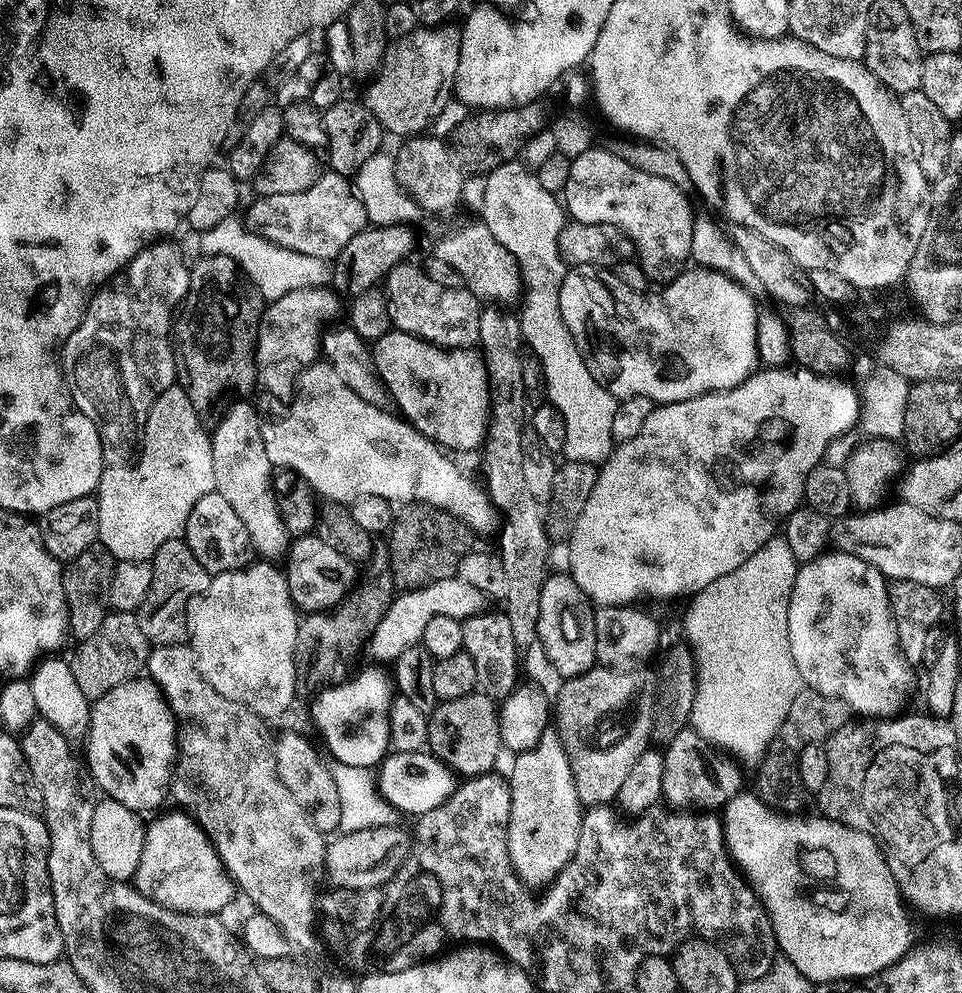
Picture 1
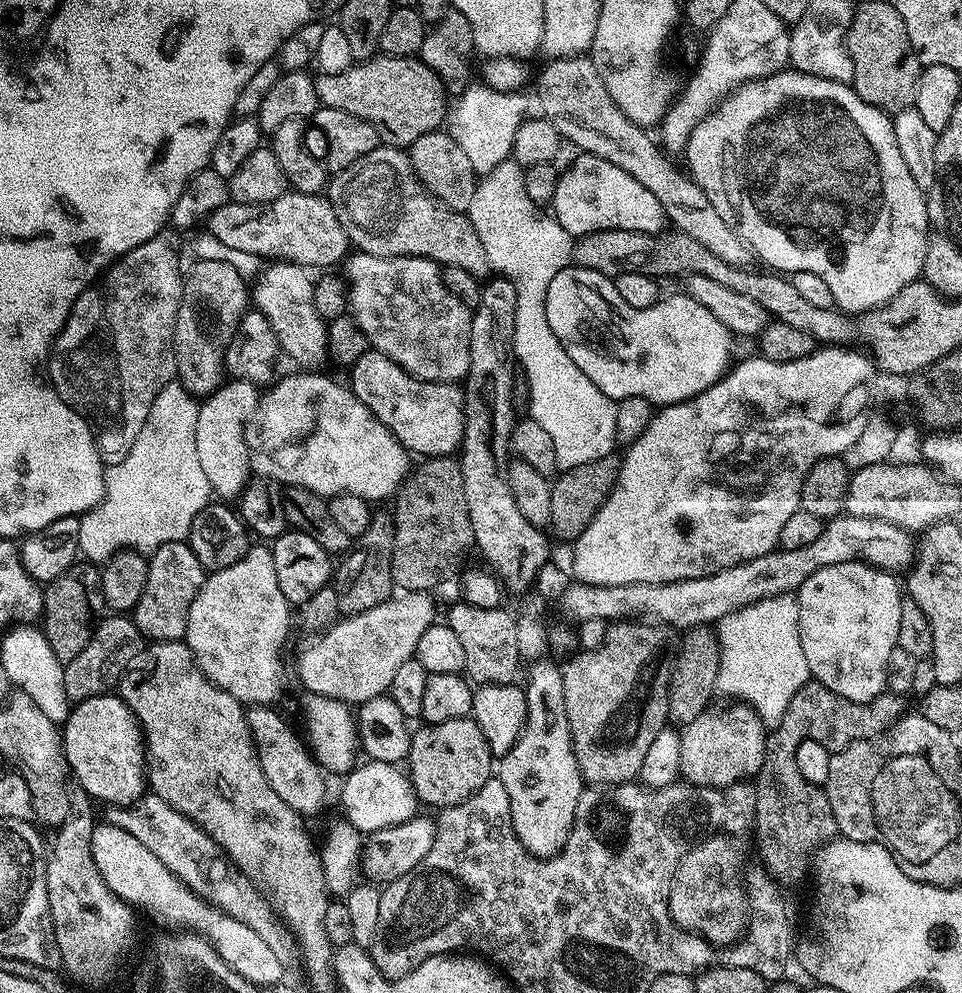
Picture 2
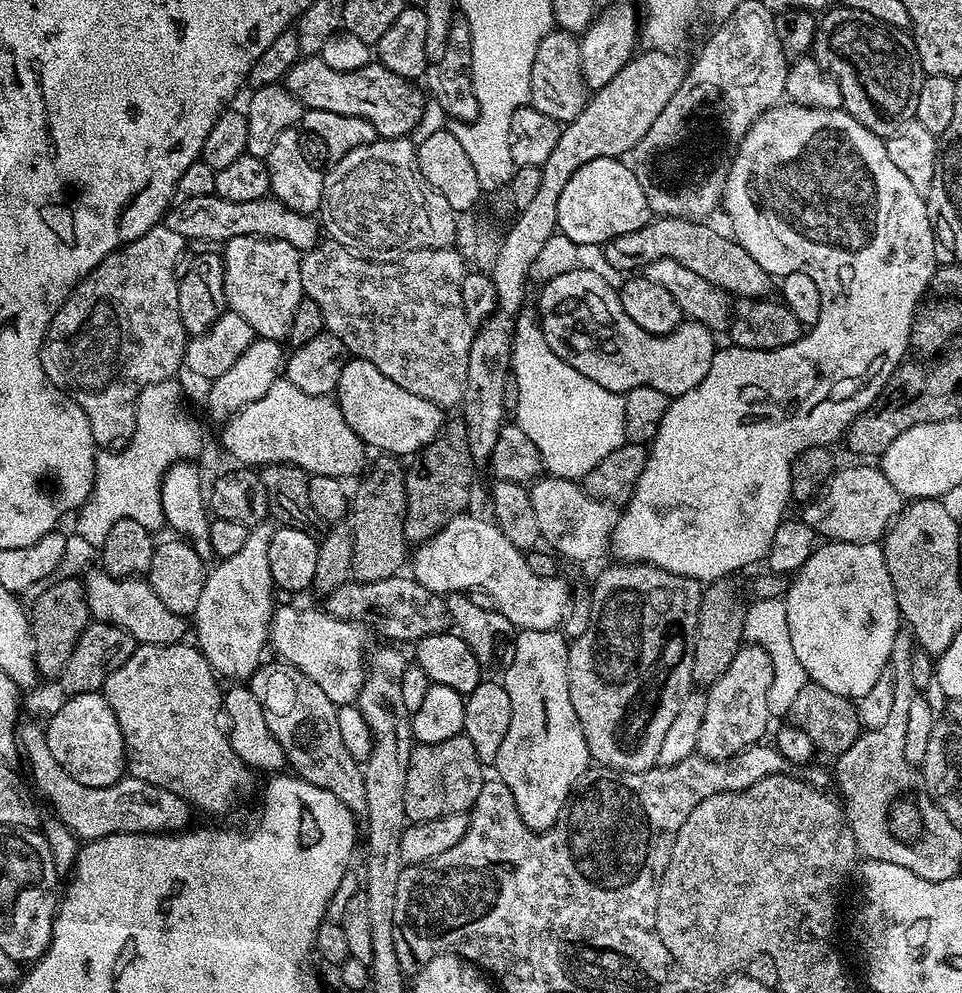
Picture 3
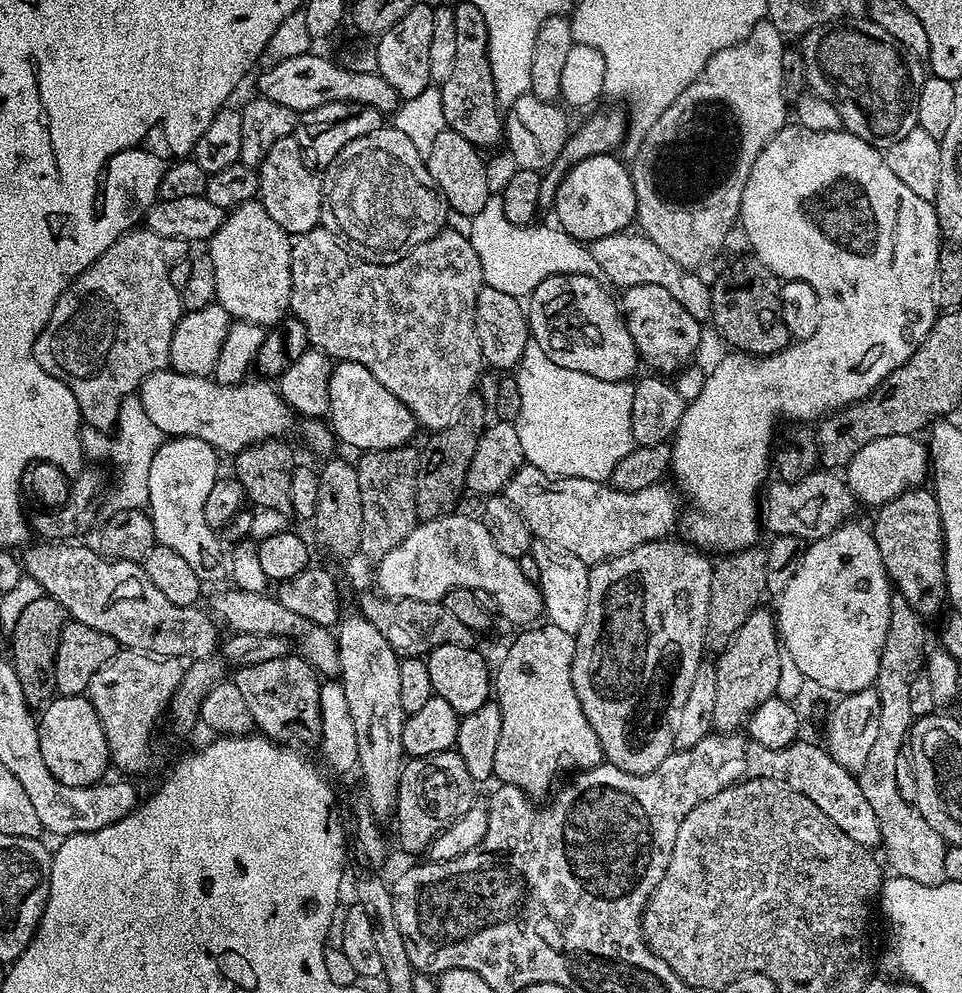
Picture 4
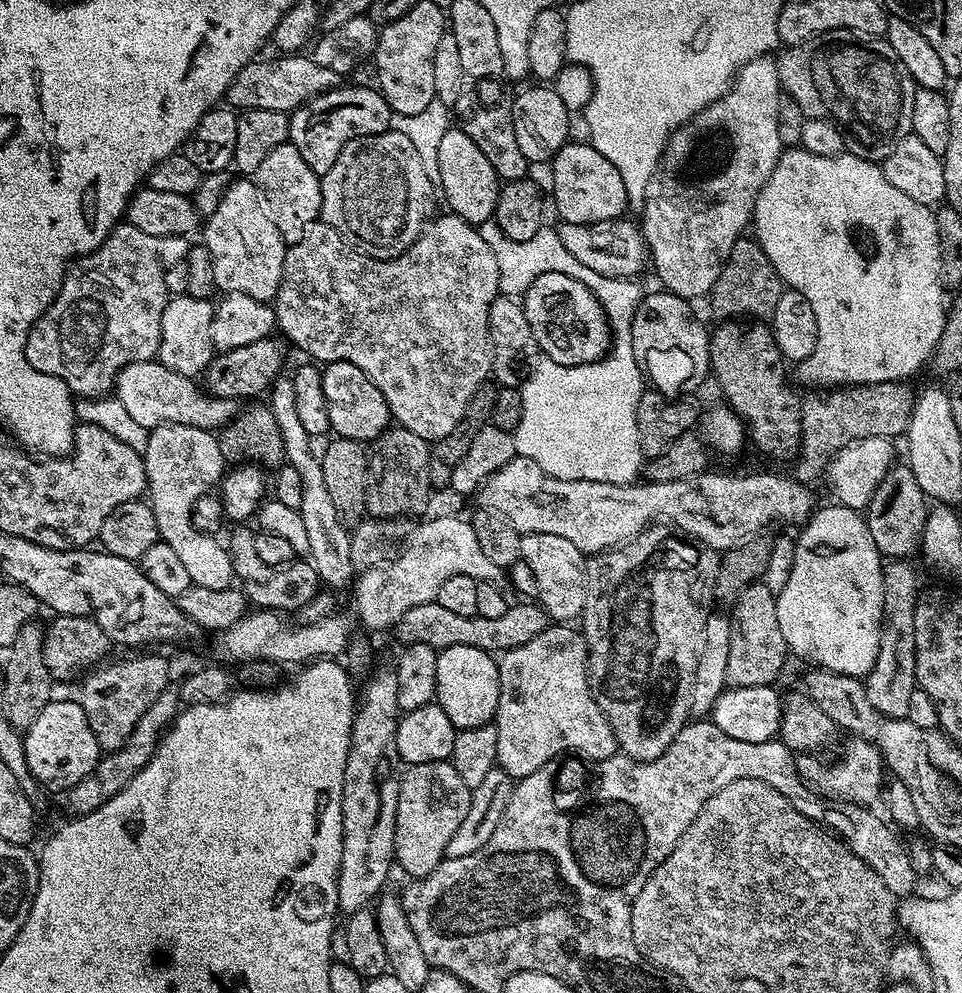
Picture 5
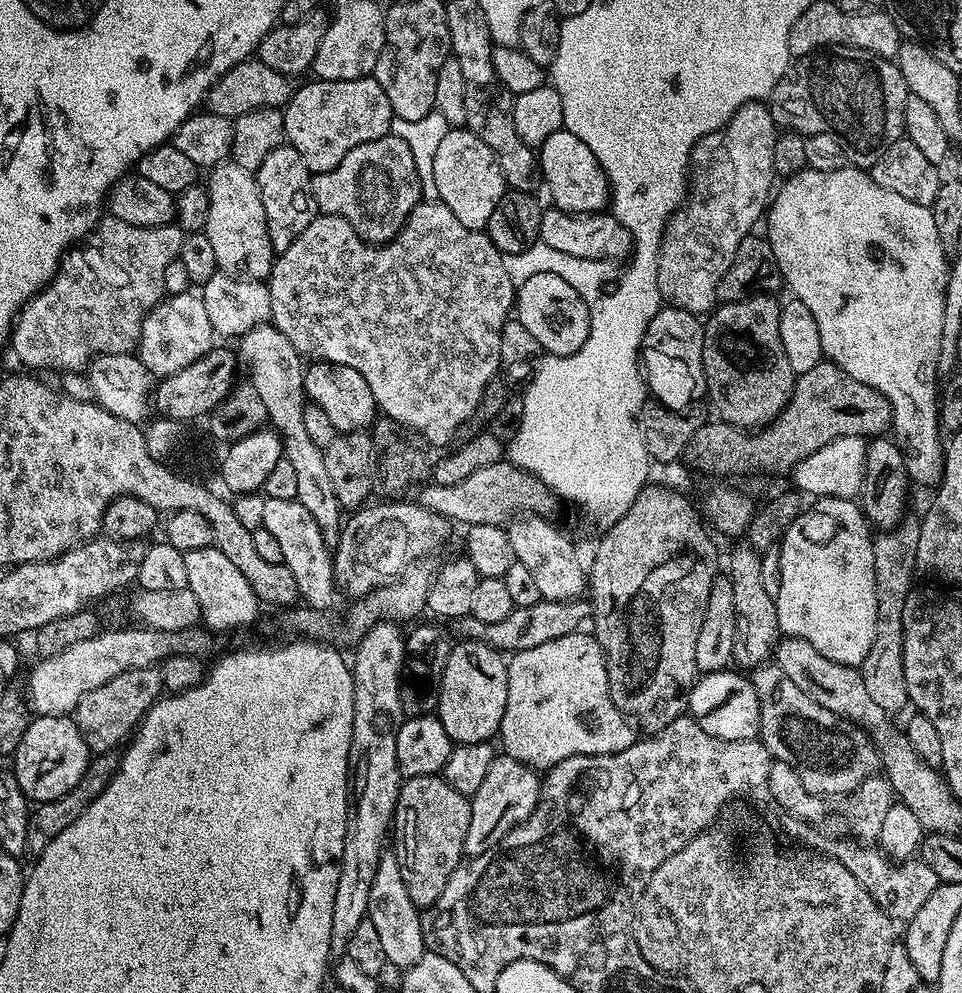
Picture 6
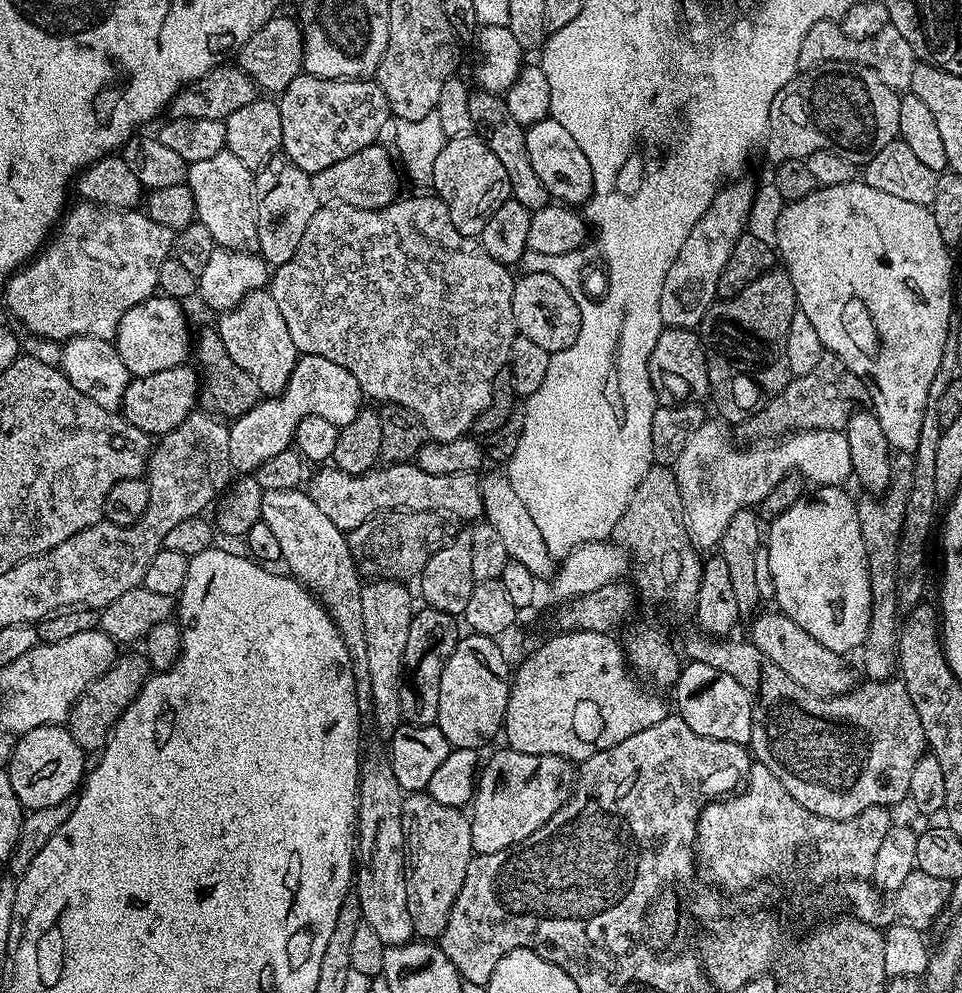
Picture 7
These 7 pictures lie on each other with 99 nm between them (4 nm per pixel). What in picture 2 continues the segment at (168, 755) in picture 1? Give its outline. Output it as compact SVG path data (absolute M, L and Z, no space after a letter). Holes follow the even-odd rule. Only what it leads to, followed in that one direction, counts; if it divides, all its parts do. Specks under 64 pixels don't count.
M106 694L79 701L68 713L68 719L62 725L64 753L68 764L72 765L74 778L80 782L82 790L93 801L105 800L108 806L133 804L146 792L146 749L144 734L140 731L140 721L136 713L129 708L119 695Z

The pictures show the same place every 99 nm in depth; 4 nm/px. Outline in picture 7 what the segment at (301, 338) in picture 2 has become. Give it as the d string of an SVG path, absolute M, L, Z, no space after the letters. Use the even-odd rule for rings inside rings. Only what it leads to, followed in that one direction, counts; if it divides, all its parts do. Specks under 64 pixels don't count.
M222 151L202 162L188 166L188 189L194 194L196 220L214 238L221 248L232 248L236 252L247 252L256 248L258 222L256 221L256 193L253 169L242 166L234 154Z

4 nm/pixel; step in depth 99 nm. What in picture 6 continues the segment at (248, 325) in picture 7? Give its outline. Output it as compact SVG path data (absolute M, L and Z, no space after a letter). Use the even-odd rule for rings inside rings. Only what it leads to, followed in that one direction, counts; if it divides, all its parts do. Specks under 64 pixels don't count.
M271 322L259 324L254 330L239 337L238 344L239 359L248 363L247 379L254 386L254 390L258 390L262 403L266 405L268 424L280 434L283 459L294 466L294 478L298 482L296 499L302 502L302 506L306 506L306 510L310 510L314 522L318 522L318 530L322 530L325 542L329 546L335 546L340 540L342 509L336 497L334 482L326 471L324 449L311 441L302 418L306 407L305 361L300 352L294 350L290 338L286 338L286 334L282 334L282 330L278 330Z

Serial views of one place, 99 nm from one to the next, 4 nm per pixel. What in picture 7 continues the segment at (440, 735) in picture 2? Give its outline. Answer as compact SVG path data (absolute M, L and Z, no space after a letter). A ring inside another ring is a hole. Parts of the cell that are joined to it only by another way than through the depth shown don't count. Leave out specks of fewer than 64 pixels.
M427 791L405 795L402 806L404 821L404 881L406 906L410 909L412 931L425 941L435 941L446 930L446 922L472 857L472 821L461 809L434 802Z

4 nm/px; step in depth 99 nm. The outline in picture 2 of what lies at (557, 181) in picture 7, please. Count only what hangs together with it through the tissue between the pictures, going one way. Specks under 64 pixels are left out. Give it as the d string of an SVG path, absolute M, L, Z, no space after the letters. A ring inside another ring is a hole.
M577 155L577 160L560 172L558 190L554 190L554 198L550 212L573 238L579 238L591 232L602 230L634 230L659 234L665 231L666 217L662 210L662 202L642 186L642 182L633 180L626 170L618 170L614 162L606 162L606 158Z

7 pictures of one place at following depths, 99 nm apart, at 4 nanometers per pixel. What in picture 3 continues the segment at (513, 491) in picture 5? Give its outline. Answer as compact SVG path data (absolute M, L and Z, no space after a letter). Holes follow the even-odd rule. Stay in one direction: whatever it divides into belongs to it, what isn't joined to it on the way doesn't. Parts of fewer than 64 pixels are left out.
M860 462L857 468L841 467L822 491L803 505L802 519L809 524L817 537L828 542L841 540L857 544L879 541L888 531L890 522L899 516L902 497L879 467L871 468L871 463ZM547 474L541 477L530 488L534 518L538 518L541 541L553 553L561 557L564 555L568 560L577 560L580 564L598 559L609 547L612 529L616 527L617 513L612 512L613 505L590 498L577 481L563 480Z

